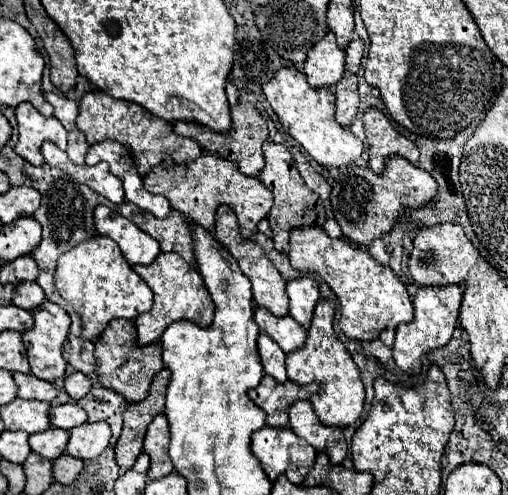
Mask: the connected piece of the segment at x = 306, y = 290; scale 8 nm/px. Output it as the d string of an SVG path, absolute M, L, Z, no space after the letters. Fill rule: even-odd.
M301 276L287 282L289 294L289 314L303 326L309 328L313 318L313 308L319 300L319 284L315 278Z

